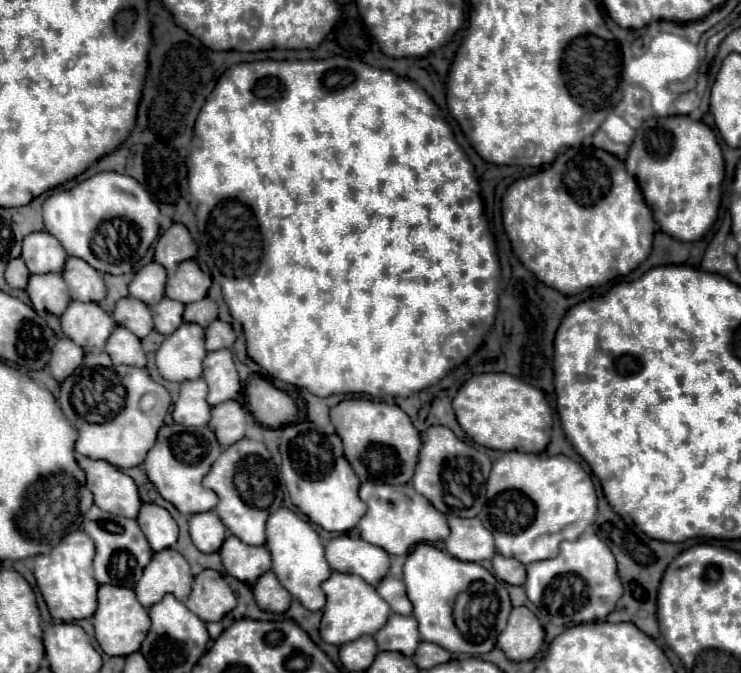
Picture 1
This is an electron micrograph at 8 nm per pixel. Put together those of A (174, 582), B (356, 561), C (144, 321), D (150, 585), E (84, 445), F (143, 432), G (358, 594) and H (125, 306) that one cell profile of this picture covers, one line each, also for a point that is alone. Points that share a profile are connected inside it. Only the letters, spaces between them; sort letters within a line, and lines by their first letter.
A D
B
C H
E F
G

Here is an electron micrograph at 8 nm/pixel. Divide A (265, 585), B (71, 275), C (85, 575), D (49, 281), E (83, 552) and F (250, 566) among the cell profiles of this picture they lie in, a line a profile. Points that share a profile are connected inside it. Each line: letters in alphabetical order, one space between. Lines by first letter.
A
B
C E
D
F

